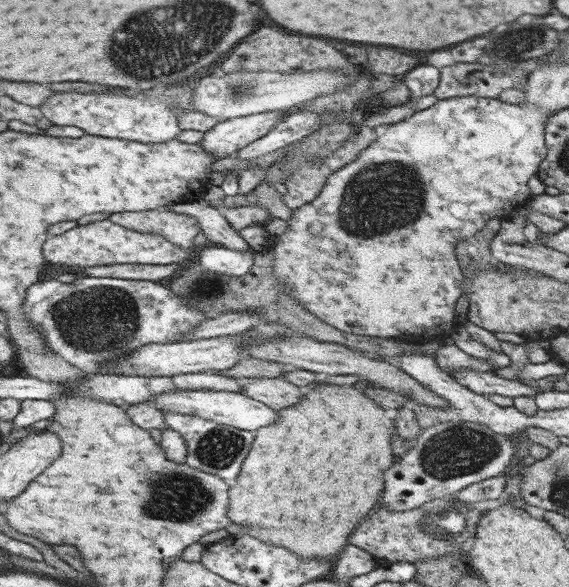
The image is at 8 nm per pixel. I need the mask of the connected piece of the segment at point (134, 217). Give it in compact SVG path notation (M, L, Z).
M163 209L116 213L111 214L110 219L132 231L163 235L178 247L189 250L193 250L194 239L201 232L201 225L195 217Z

